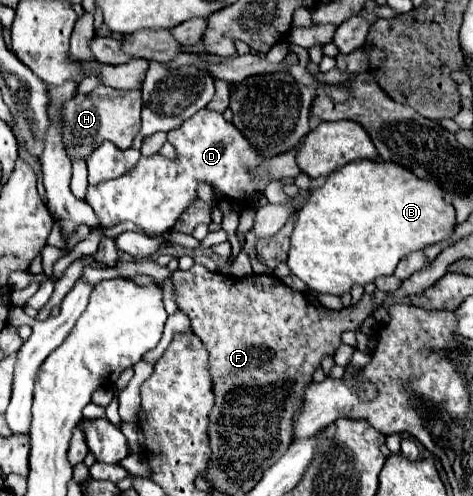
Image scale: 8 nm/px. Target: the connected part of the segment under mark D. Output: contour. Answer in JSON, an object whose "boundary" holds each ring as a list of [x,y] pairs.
{"boundary":[[[209,109],[197,111],[179,129],[169,131],[169,143],[177,149],[177,161],[161,155],[141,157],[137,167],[127,175],[87,189],[85,201],[93,207],[103,227],[133,221],[147,233],[165,233],[173,229],[173,223],[181,217],[181,211],[197,197],[195,191],[199,181],[221,189],[223,195],[235,201],[249,201],[253,193],[261,193],[269,183],[267,179],[251,179],[249,169],[257,167],[263,157],[251,147],[251,143],[233,123],[223,119],[221,113]]]}

